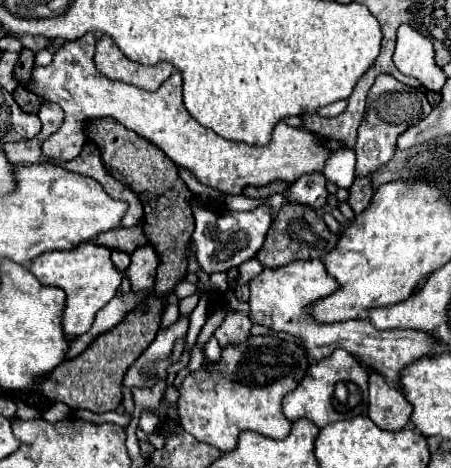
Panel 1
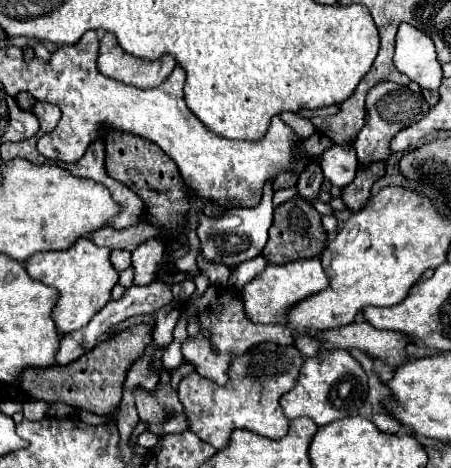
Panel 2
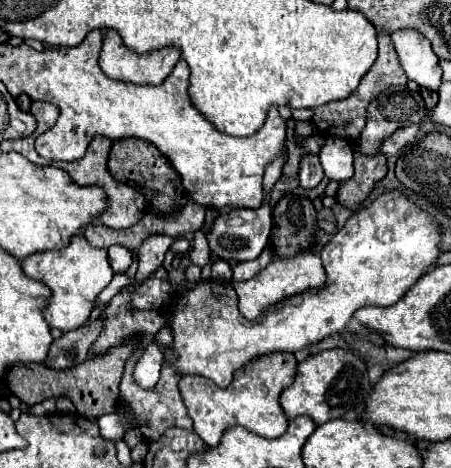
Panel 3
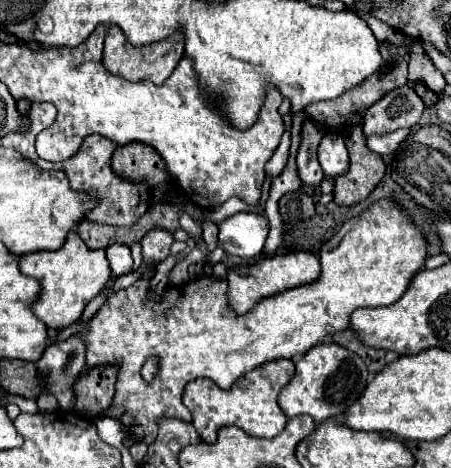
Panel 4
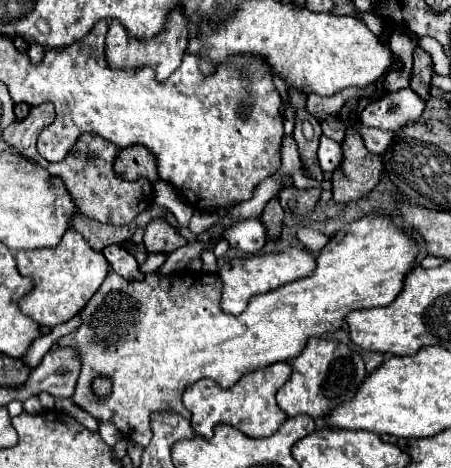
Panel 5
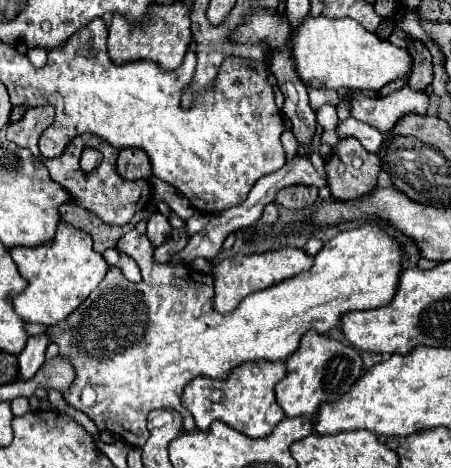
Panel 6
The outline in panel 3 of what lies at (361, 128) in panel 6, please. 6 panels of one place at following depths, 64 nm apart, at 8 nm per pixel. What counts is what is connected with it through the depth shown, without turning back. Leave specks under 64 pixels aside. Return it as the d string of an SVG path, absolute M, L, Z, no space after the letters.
M408 126L408 128L400 128L396 130L392 136L388 136L388 140L384 140L380 144L380 152L384 156L392 156L396 152L400 152L406 144L410 144L418 134L418 126Z

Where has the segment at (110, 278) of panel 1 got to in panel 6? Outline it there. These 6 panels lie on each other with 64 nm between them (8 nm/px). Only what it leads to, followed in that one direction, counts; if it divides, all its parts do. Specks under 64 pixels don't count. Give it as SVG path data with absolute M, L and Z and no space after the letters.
M66 222L58 224L54 240L32 248L16 246L10 250L10 256L16 262L18 272L28 280L28 286L12 300L12 306L24 322L42 326L52 326L74 312L108 272L108 264L102 254L92 250L92 238Z

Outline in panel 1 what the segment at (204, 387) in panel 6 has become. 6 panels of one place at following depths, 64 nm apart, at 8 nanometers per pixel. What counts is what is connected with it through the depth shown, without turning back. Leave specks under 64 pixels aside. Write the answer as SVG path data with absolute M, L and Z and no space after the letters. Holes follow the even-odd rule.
M252 336L240 346L222 350L222 358L208 370L200 368L184 378L178 392L180 424L196 440L216 446L222 452L236 448L238 434L254 430L268 438L286 438L290 420L282 412L282 398L292 392L308 368L306 352L280 336ZM232 428L240 432L232 432Z

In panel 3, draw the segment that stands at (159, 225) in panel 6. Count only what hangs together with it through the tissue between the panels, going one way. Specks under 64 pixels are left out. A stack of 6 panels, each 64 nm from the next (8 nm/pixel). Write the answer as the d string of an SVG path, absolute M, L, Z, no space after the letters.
M156 234L156 236L148 236L148 240L142 242L142 246L138 248L138 272L136 272L136 282L146 280L154 270L158 270L164 262L164 256L170 248L170 244L174 242L172 236L164 236L164 234Z

